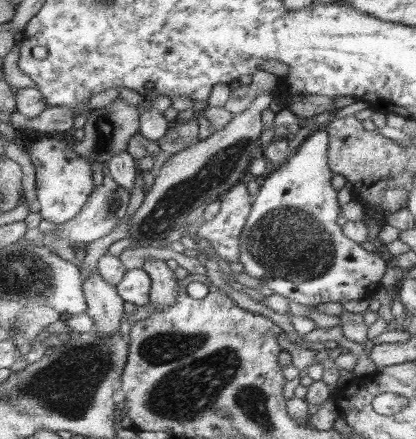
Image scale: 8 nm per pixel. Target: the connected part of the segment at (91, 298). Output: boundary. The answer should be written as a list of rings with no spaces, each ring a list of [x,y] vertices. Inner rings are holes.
[[[97,272],[81,280],[84,291],[85,311],[94,321],[93,329],[99,335],[112,335],[119,332],[121,318],[125,316],[124,299],[118,294],[115,285],[107,283]]]

